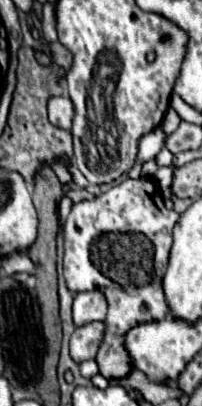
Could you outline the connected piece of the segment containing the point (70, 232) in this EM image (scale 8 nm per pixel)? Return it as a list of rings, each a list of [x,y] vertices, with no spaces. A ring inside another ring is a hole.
[[[148,177],[124,179],[100,197],[76,203],[66,219],[64,279],[68,289],[98,287],[108,299],[106,335],[96,355],[100,375],[106,379],[126,377],[132,371],[130,357],[122,347],[124,333],[140,321],[164,319],[168,315],[162,279],[176,221],[178,213],[164,207],[158,185]],[[150,239],[156,239],[156,245]]]

